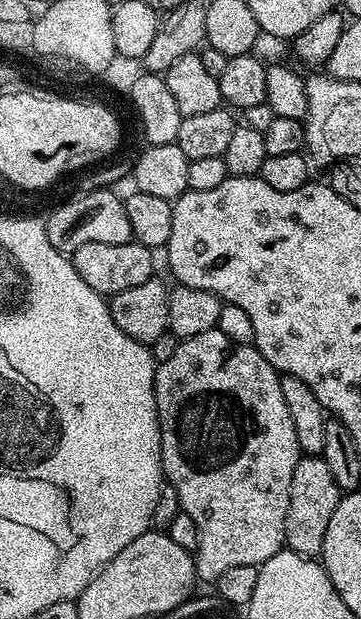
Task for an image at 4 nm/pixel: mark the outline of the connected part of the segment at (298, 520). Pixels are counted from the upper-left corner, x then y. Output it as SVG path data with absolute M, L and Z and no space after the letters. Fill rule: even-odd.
M320 455L299 456L296 471L292 471L285 548L301 557L317 558L324 547L324 534L328 532L332 511L336 511L338 500L343 496L343 490L338 488L336 479L332 479L332 471L328 471L328 463L324 463Z

